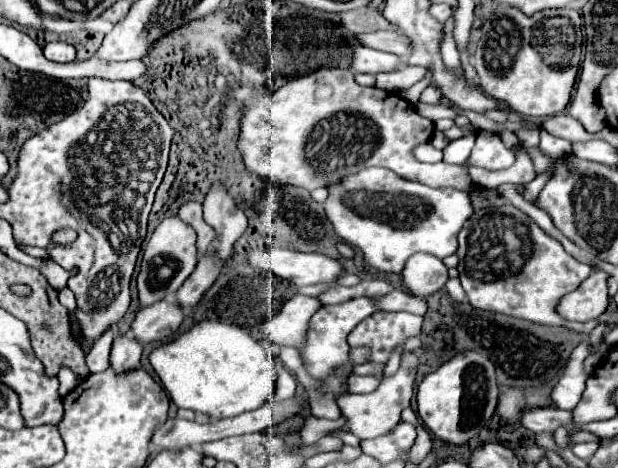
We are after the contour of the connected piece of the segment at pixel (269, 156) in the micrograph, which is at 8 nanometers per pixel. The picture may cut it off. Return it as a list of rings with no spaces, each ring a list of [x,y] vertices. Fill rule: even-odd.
[[[319,69],[315,73],[289,81],[273,93],[263,95],[255,103],[255,107],[251,107],[241,119],[239,147],[243,147],[243,159],[251,173],[275,179],[283,185],[303,187],[307,191],[313,191],[317,187],[331,187],[367,167],[387,167],[403,179],[419,181],[429,187],[453,187],[459,191],[469,191],[473,187],[473,181],[467,167],[443,161],[440,167],[435,167],[419,163],[413,157],[413,149],[429,141],[433,137],[433,131],[435,125],[429,119],[421,117],[415,107],[401,95],[357,85],[351,69]]]

